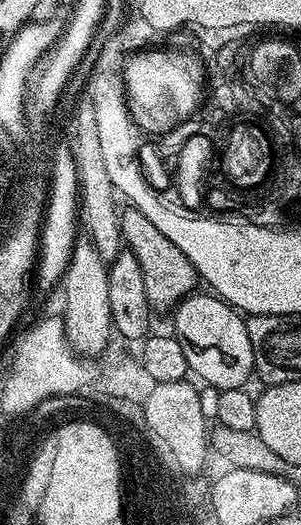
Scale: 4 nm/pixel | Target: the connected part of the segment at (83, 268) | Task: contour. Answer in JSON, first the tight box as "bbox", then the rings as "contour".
{"bbox":[61,233,113,356],"contour":[[[87,233],[78,234],[61,282],[62,288],[65,287],[65,311],[62,310],[61,316],[68,340],[80,356],[100,356],[111,343],[109,337],[113,335],[113,326],[109,311],[107,266],[99,257],[91,236]]]}

